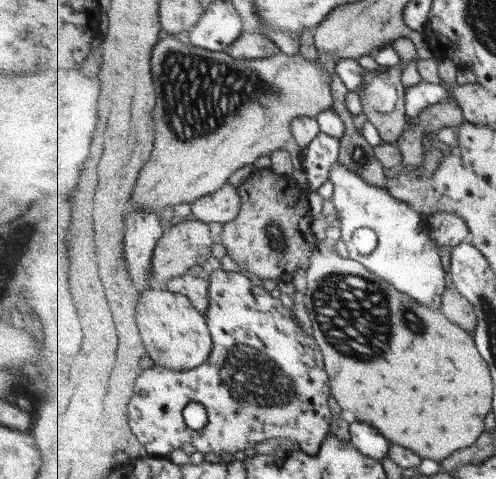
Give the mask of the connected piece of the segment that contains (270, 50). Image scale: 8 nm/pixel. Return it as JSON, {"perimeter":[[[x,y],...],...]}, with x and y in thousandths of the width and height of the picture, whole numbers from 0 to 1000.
{"perimeter":[[[494,61],[458,104],[470,121],[490,125],[528,123],[567,111],[560,92],[530,67]]]}

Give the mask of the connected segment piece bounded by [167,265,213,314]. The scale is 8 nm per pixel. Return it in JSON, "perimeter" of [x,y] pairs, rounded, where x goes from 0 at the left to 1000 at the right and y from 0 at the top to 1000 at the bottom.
{"perimeter":[[[415,553],[393,555],[383,562],[369,578],[345,585],[337,593],[337,605],[369,614],[397,641],[407,653],[423,643],[423,595],[429,568]]]}

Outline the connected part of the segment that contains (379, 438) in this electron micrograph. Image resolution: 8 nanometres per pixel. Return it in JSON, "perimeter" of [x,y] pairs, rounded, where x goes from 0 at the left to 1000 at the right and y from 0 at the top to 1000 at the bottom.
{"perimeter":[[[708,873],[706,906],[708,925],[740,952],[756,954],[762,962],[770,956],[786,956],[788,923],[760,894]]]}

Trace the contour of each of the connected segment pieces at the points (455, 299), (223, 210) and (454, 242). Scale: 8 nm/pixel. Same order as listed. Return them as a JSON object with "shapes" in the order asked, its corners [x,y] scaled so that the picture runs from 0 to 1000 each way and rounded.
{"shapes":[[[[913,595],[901,599],[887,645],[895,649],[905,668],[929,678],[950,695],[958,693],[964,678],[958,637],[933,618],[921,599]]],[[[458,382],[429,405],[413,407],[385,430],[389,455],[409,466],[435,463],[450,470],[472,463],[488,443],[488,413],[480,392]]],[[[885,443],[859,451],[867,472],[867,497],[879,509],[887,526],[887,511],[913,522],[913,516],[925,514],[948,497],[948,472],[938,459],[923,453],[921,447],[905,443]]]]}

